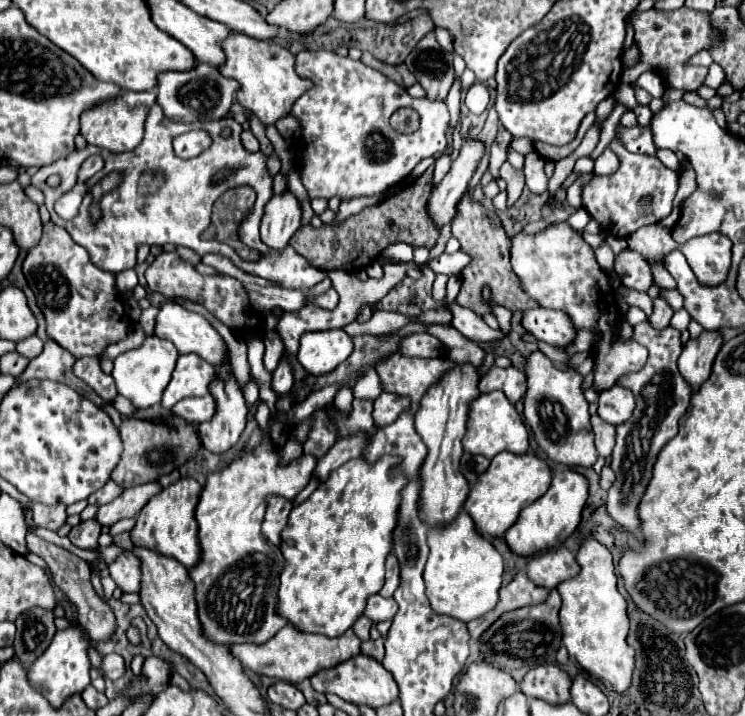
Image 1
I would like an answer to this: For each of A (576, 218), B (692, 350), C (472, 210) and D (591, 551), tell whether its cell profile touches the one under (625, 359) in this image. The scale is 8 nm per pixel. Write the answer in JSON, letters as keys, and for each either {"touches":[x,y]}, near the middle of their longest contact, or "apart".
{"A":{"touches":[572,227]},"B":"apart","C":{"touches":[518,277]},"D":"apart"}

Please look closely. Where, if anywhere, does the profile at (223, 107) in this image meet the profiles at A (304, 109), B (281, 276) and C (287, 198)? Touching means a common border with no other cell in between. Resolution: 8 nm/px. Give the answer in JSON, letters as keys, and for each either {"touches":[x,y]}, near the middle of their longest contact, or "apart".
{"A":"apart","B":{"touches":[185,122]},"C":"apart"}

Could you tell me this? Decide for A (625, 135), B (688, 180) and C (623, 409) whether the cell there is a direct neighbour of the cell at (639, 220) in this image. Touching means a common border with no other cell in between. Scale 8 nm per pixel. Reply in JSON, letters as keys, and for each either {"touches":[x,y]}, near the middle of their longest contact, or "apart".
{"A":{"touches":[632,151]},"B":{"touches":[676,190]},"C":"apart"}

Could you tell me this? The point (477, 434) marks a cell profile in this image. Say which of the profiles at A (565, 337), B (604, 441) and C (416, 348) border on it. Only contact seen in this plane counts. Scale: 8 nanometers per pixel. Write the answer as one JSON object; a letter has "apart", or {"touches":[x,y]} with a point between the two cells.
{"A":"apart","B":"apart","C":"apart"}

